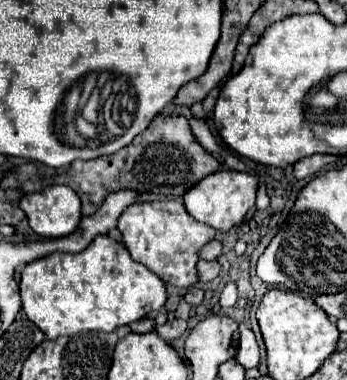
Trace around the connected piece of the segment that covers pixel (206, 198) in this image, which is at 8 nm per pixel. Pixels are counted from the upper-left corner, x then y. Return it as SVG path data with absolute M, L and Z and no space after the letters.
M215 171L201 179L185 193L185 209L197 221L211 225L215 231L229 231L231 227L241 225L247 211L255 205L255 193L259 189L259 181L251 173L241 171Z

